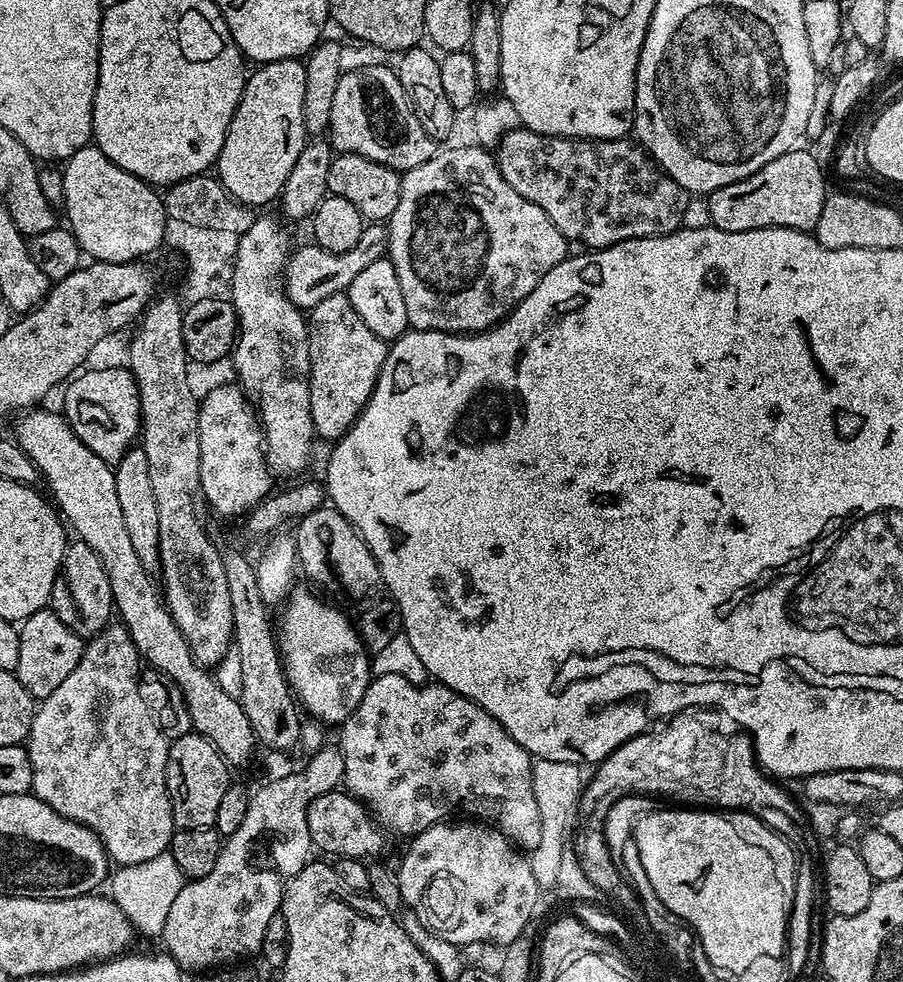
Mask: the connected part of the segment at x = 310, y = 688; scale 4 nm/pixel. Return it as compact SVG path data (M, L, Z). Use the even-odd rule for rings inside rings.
M293 587L288 593L288 599L282 605L284 613L280 616L278 641L280 658L283 661L284 673L292 689L295 699L302 705L303 711L309 712L309 717L315 718L321 725L343 725L345 720L354 714L358 702L362 702L362 694L366 694L368 681L373 679L370 653L360 638L357 625L348 621L348 616L340 608L319 600L313 589Z

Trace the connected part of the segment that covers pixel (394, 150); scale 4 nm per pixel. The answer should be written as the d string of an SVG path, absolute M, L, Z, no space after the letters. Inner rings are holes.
M364 64L349 72L348 69L341 71L338 90L334 90L334 106L330 109L328 132L330 143L337 153L353 152L390 166L401 174L409 172L414 166L422 166L422 162L430 162L430 158L434 158L438 151L437 141L432 140L426 130L422 130L422 122L417 118L402 82L396 77L395 71L384 64Z

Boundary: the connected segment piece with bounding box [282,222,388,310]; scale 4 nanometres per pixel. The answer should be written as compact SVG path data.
M380 222L365 223L358 242L354 242L354 246L350 246L350 250L345 252L331 252L315 242L309 242L299 248L300 245L289 255L288 265L284 267L282 287L297 308L310 310L318 306L322 298L330 298L330 294L347 293L350 282L358 278L361 270L385 259L388 251L388 229Z

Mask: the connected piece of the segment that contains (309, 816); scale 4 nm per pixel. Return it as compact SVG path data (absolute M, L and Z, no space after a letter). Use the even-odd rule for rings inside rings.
M344 790L315 796L306 809L306 826L310 830L313 849L321 848L329 852L332 858L345 856L368 862L372 860L371 856L379 857L379 852L384 848L385 829L373 820L371 812L355 796Z

